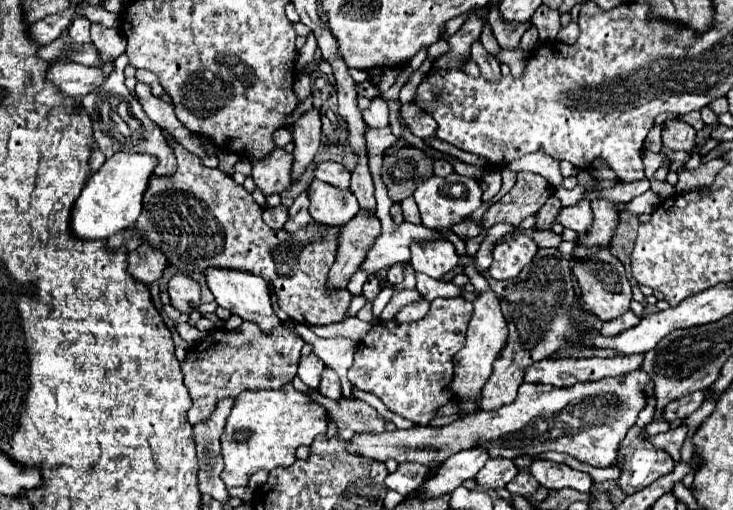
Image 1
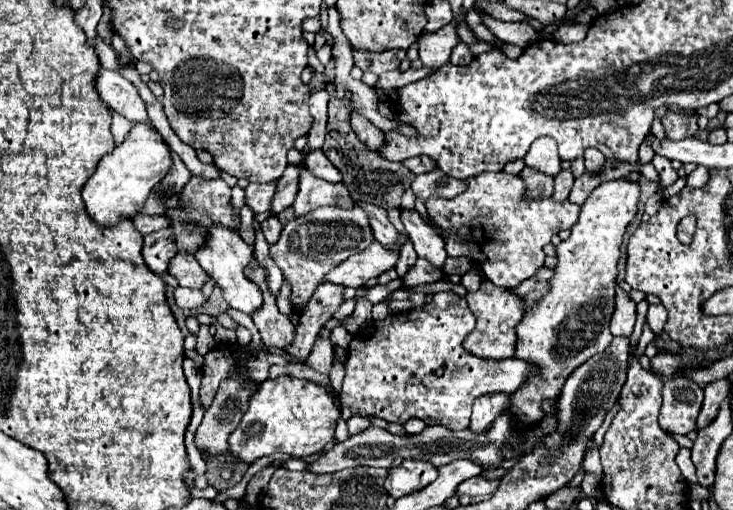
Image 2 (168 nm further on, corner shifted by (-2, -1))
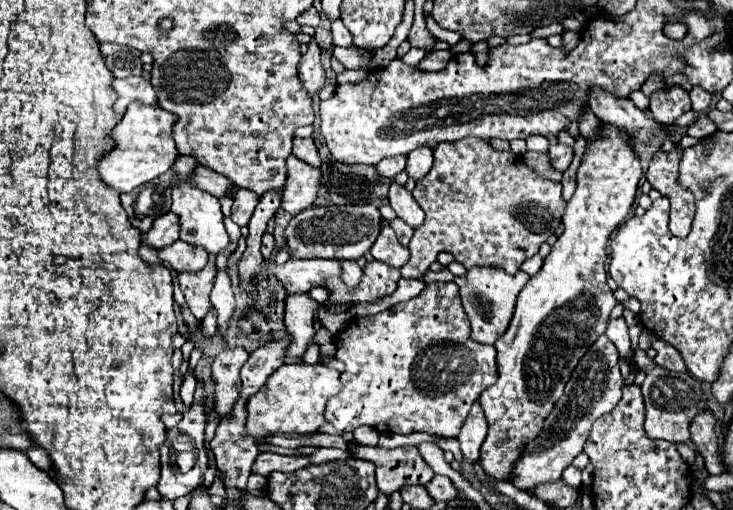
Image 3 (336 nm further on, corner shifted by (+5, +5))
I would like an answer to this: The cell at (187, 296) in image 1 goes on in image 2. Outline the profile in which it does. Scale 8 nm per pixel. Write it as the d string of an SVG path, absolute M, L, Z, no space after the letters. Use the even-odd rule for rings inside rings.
M177 253L171 259L167 271L179 279L181 287L189 287L189 289L201 289L203 283L209 279L209 275L199 267L197 259L187 253Z

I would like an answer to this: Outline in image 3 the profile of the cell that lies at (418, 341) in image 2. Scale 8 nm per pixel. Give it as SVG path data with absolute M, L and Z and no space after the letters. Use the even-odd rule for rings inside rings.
M430 283L428 287L424 287L424 291L404 303L398 303L386 311L380 311L376 315L368 315L368 317L358 317L352 319L344 331L336 337L336 357L340 361L344 361L346 369L340 373L340 381L342 381L342 391L338 395L334 395L330 399L330 405L326 407L326 425L320 427L322 433L330 433L330 435L342 435L344 431L354 431L360 425L370 425L374 429L378 429L378 433L414 433L414 431L426 431L432 435L440 435L440 437L456 437L460 431L460 425L464 421L464 417L468 415L472 403L480 397L480 393L488 387L494 385L498 379L498 363L496 363L496 349L494 347L486 347L482 343L476 343L470 339L470 319L462 309L462 301L458 295L458 287L456 283Z

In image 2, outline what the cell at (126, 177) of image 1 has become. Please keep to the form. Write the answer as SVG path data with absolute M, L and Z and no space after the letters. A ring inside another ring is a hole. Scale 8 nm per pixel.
M135 123L125 141L99 161L97 171L83 189L83 201L89 217L101 225L115 225L121 217L135 217L141 211L151 189L167 175L169 169L171 149L167 143L163 143L159 131L147 123Z

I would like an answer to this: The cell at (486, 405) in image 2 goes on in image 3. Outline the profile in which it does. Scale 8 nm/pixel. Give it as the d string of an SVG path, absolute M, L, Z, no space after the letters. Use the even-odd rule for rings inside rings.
M476 401L466 417L466 421L462 423L458 441L460 441L460 449L464 453L464 461L462 461L462 475L474 485L474 489L478 489L478 477L472 469L472 463L480 457L480 445L484 443L484 437L488 433L488 421L484 417L482 405Z

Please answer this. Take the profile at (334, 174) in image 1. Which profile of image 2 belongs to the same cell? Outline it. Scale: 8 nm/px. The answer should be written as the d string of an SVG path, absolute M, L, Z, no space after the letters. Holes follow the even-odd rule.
M321 149L317 151L309 151L309 155L305 155L305 167L319 179L325 179L329 183L339 183L341 181L341 173L333 167L333 163L323 155Z

